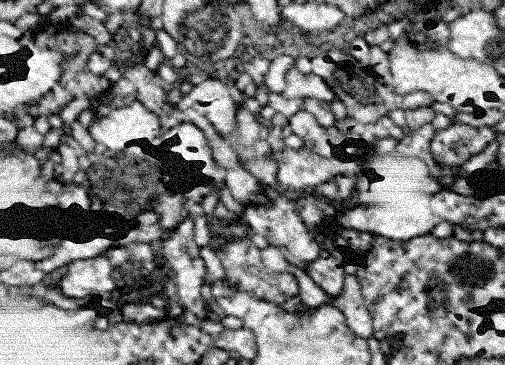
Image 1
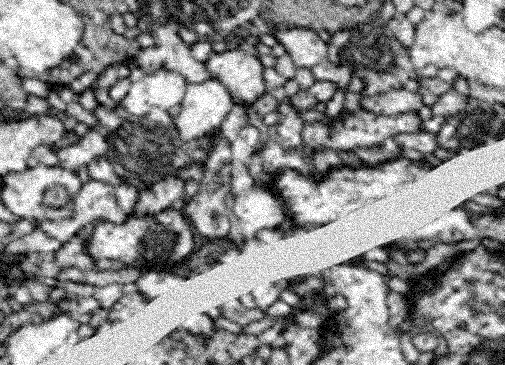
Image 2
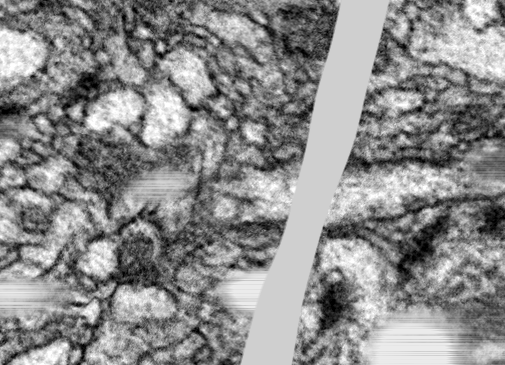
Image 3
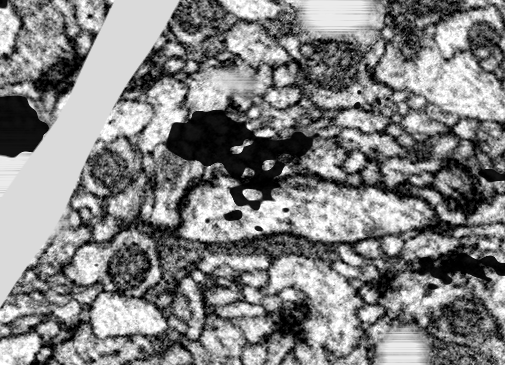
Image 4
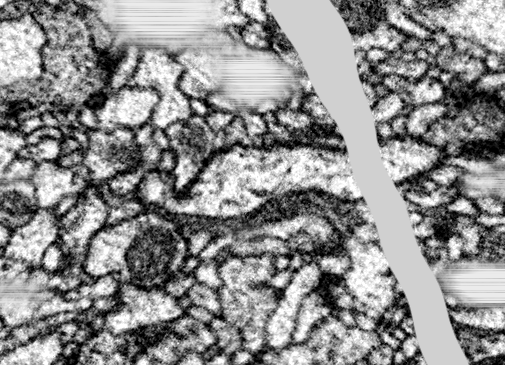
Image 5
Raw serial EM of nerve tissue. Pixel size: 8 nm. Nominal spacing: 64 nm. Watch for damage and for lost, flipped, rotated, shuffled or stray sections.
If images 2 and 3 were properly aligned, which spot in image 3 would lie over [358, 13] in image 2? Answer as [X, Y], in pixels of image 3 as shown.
[304, 0]

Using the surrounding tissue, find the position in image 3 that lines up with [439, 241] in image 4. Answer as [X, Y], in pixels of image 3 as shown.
[475, 207]

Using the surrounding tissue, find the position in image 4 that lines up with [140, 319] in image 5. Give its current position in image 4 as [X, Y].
[122, 328]

